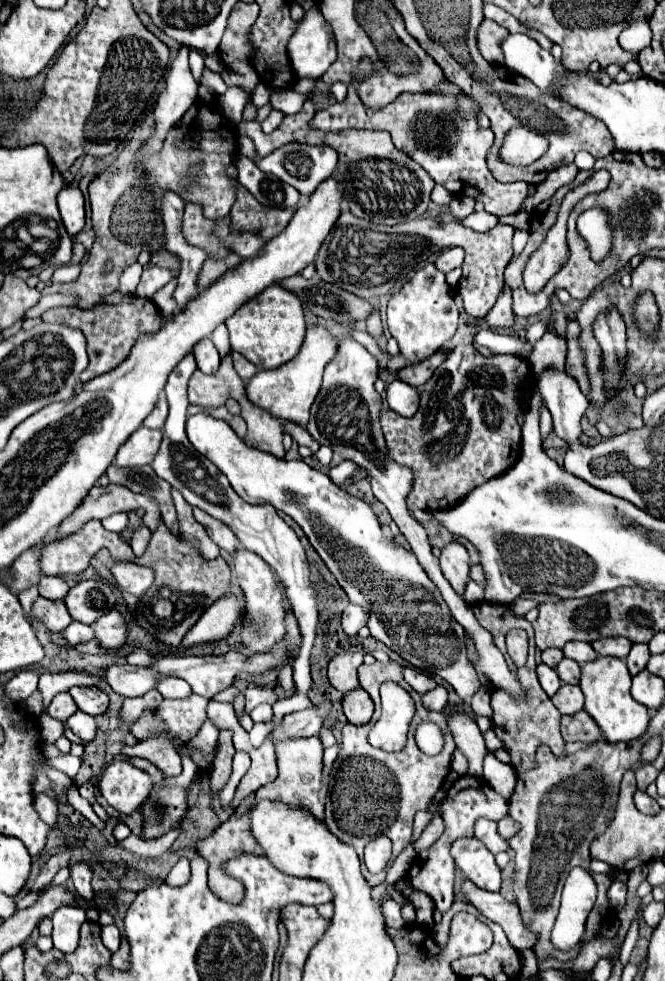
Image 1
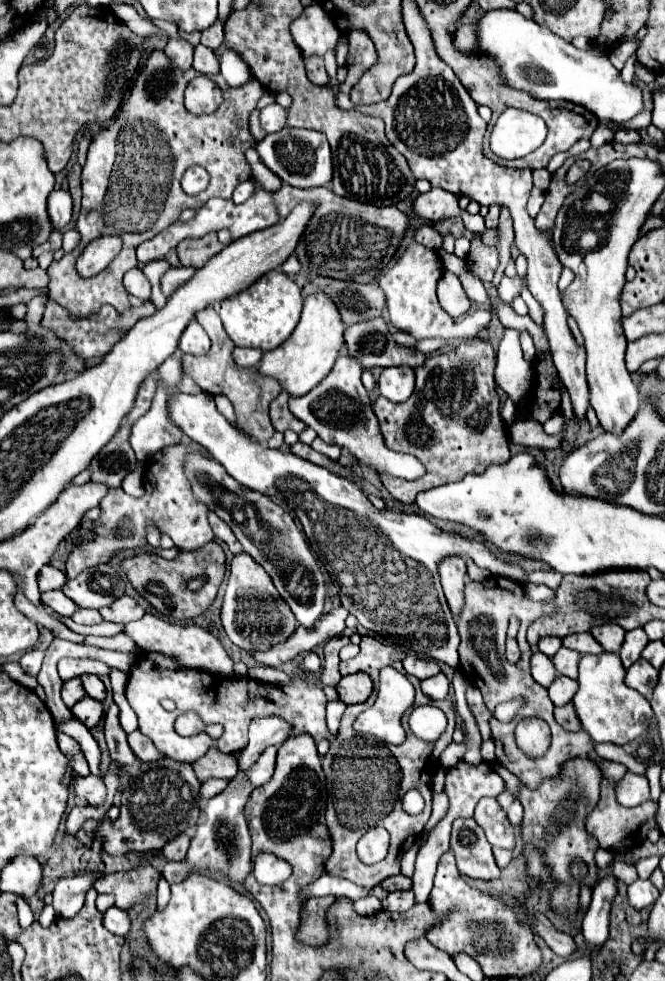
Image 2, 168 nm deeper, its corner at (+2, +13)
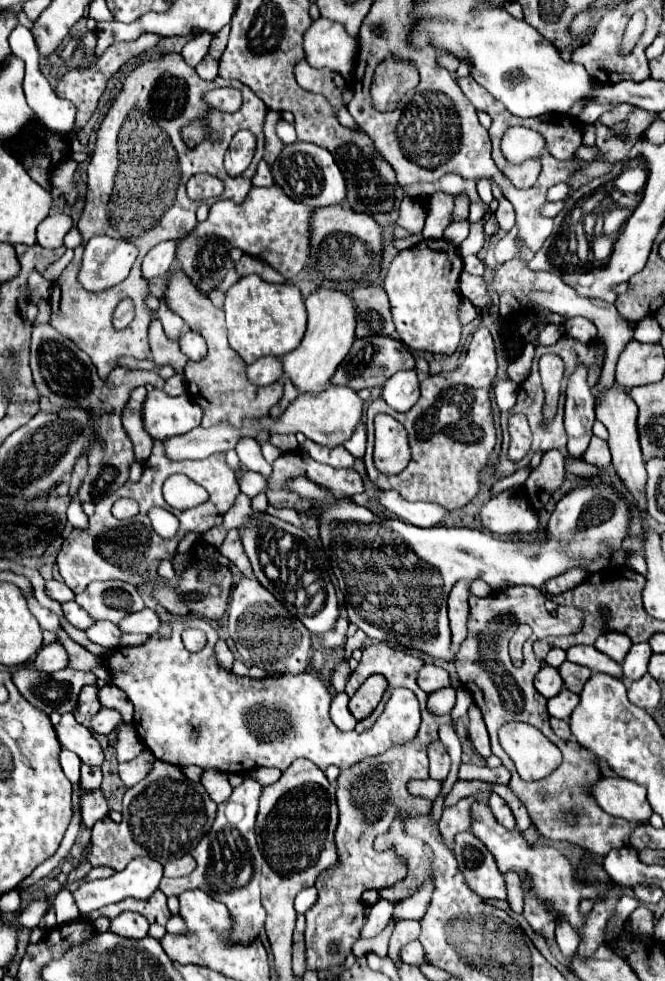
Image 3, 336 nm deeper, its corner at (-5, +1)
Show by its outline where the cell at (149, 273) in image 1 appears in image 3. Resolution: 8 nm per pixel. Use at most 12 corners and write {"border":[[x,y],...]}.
{"border":[[161,299],[157,315],[169,339],[179,339],[185,323]]}

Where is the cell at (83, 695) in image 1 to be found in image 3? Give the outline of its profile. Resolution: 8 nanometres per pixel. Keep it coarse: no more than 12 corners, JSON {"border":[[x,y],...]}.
{"border":[[107,683],[99,689],[103,707],[117,709],[131,723],[133,703],[119,687]]}

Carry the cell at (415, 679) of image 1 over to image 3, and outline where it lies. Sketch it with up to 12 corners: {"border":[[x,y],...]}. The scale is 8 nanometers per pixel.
{"border":[[423,665],[417,683],[425,693],[451,685],[449,673]]}

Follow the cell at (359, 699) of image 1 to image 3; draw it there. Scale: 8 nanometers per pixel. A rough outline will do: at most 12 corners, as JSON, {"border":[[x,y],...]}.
{"border":[[371,675],[349,699],[353,717],[365,719],[387,689],[383,675]]}

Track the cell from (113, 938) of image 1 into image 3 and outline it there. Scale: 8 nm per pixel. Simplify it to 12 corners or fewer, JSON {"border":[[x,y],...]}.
{"border":[[121,913],[111,931],[121,937],[143,939],[149,923],[139,913]]}

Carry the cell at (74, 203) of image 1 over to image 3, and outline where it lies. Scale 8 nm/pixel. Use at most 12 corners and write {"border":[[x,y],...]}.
{"border":[[53,213],[37,227],[37,243],[61,247],[69,215]]}

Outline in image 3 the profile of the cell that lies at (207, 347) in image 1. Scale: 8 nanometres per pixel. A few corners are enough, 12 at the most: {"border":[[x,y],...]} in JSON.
{"border":[[195,331],[179,337],[179,347],[189,359],[203,359],[205,339]]}

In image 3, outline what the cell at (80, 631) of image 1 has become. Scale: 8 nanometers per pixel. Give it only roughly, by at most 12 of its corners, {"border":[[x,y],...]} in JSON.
{"border":[[97,621],[87,637],[103,647],[117,647],[121,629]]}

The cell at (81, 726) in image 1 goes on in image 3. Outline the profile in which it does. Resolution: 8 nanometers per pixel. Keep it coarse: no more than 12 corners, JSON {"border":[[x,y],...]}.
{"border":[[101,709],[91,719],[95,733],[107,735],[123,723],[115,709]]}

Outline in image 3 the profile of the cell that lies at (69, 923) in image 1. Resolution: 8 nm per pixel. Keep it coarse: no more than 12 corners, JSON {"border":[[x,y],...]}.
{"border":[[133,859],[109,879],[83,883],[75,903],[83,915],[125,897],[147,899],[163,865]]}

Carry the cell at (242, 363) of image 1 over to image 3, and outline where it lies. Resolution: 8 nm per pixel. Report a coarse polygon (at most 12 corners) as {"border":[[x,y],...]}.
{"border":[[261,357],[247,367],[251,383],[269,385],[283,377],[279,357]]}

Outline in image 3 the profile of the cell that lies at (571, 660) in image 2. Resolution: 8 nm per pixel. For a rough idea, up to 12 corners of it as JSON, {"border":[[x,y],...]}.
{"border":[[565,661],[559,667],[569,691],[581,693],[591,669]]}

